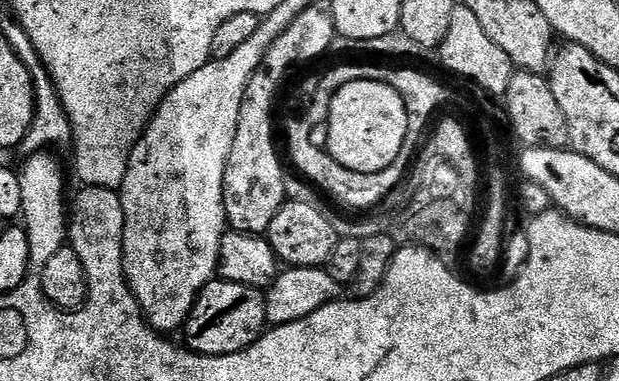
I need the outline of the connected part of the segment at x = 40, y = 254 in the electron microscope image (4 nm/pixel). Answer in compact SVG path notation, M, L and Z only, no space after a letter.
M37 152L28 156L19 169L20 185L22 186L22 206L20 213L21 225L25 228L30 248L28 273L23 283L36 289L37 296L43 297L42 279L44 266L55 253L65 245L68 230L68 216L65 195L65 179L59 171L59 165L50 152Z

